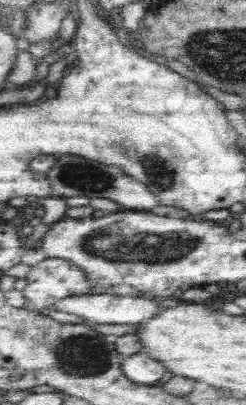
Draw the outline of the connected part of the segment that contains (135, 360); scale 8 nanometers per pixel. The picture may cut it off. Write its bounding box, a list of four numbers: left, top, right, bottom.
[122,350,166,386]

